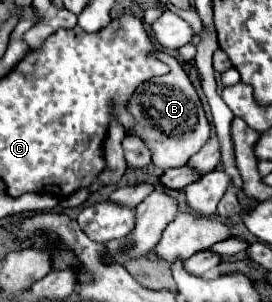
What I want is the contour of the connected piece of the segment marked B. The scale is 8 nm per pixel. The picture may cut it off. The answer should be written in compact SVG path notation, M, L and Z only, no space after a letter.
M160 52L158 58L170 66L170 74L152 78L136 88L128 110L136 118L136 134L152 150L152 164L168 170L184 166L188 158L192 158L192 154L196 154L208 142L210 122L182 64L166 52Z

